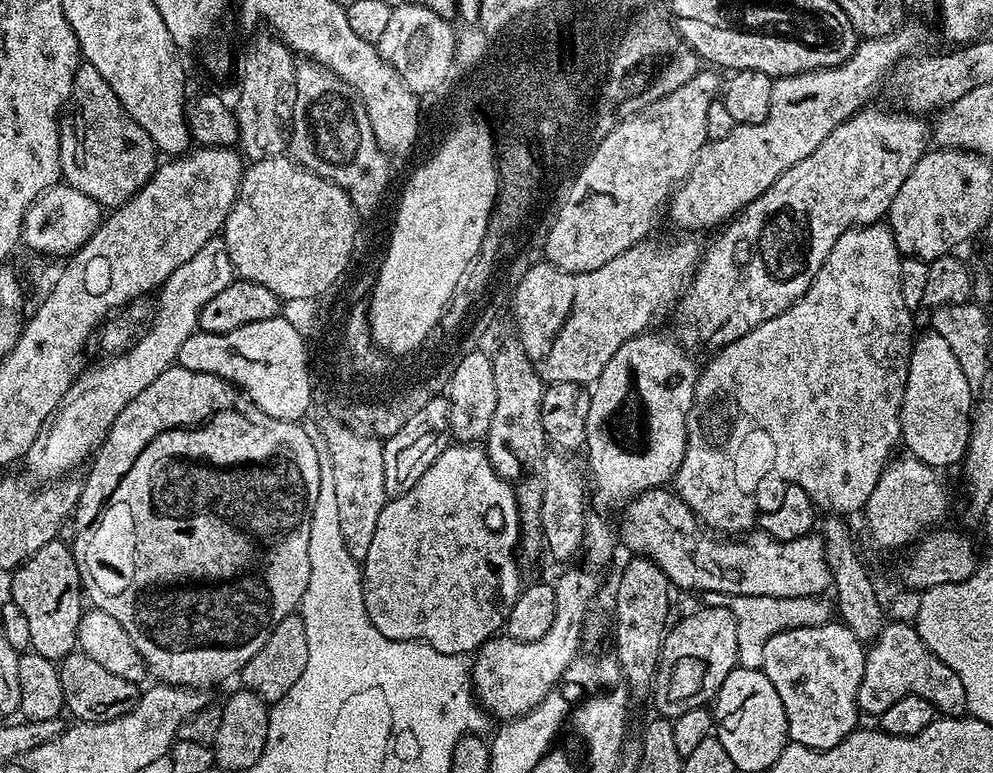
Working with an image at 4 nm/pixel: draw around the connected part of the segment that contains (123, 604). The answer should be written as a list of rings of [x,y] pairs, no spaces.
[[[179,366],[167,368],[165,372],[158,374],[158,378],[154,378],[154,382],[150,382],[150,386],[146,386],[146,390],[142,390],[142,394],[135,396],[126,405],[122,414],[118,414],[118,418],[112,423],[110,430],[104,435],[104,439],[100,441],[91,457],[92,469],[89,470],[88,477],[83,477],[80,501],[76,504],[73,519],[73,522],[75,521],[74,542],[71,541],[70,547],[79,568],[80,587],[83,595],[87,599],[88,596],[92,599],[91,607],[106,610],[106,614],[112,615],[116,621],[122,622],[122,630],[126,630],[126,634],[130,634],[130,642],[134,642],[138,654],[142,654],[144,665],[148,667],[149,673],[153,677],[156,675],[155,679],[161,684],[173,684],[176,688],[204,690],[207,689],[207,684],[220,684],[223,680],[230,679],[231,676],[235,677],[244,669],[246,662],[250,662],[250,658],[254,658],[254,654],[258,654],[258,650],[262,650],[268,633],[272,631],[274,623],[272,611],[276,607],[280,607],[278,610],[280,616],[293,615],[299,609],[300,602],[306,594],[306,582],[310,576],[310,556],[308,554],[310,518],[312,517],[310,497],[314,498],[318,492],[318,482],[322,475],[322,469],[320,469],[322,456],[318,451],[317,441],[315,439],[312,441],[308,437],[307,430],[300,428],[304,426],[297,421],[270,418],[270,414],[265,412],[261,416],[256,416],[256,408],[248,408],[248,420],[252,420],[252,424],[244,424],[244,428],[248,428],[248,432],[244,432],[244,444],[240,444],[240,440],[236,440],[236,436],[232,436],[232,444],[224,444],[224,452],[220,452],[220,464],[224,464],[222,476],[226,478],[226,486],[194,486],[194,494],[192,494],[192,456],[204,456],[204,448],[208,448],[208,444],[204,444],[204,436],[200,436],[199,433],[197,436],[192,436],[192,432],[164,432],[164,436],[160,436],[160,440],[164,440],[164,444],[160,444],[160,448],[148,448],[148,452],[144,452],[144,456],[140,456],[140,464],[136,464],[136,468],[132,468],[132,476],[128,476],[128,480],[124,480],[124,484],[120,484],[120,492],[116,492],[116,500],[112,500],[112,508],[108,508],[108,512],[92,512],[94,504],[102,504],[106,500],[106,496],[114,488],[118,476],[122,472],[126,472],[126,468],[134,460],[136,452],[144,444],[144,440],[148,444],[148,440],[152,438],[152,434],[156,432],[158,426],[162,426],[164,422],[176,420],[176,412],[180,408],[192,408],[192,375],[194,374],[194,370]]]

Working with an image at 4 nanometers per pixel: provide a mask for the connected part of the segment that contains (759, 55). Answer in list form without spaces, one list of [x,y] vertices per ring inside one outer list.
[[[684,28],[679,36],[683,43],[688,43],[704,60],[709,60],[717,69],[727,70],[758,70],[762,74],[773,78],[781,76],[797,76],[803,72],[813,72],[819,68],[839,68],[844,63],[845,53],[840,53],[836,48],[811,48],[808,44],[802,44],[801,39],[794,41],[766,40],[764,37],[740,36],[731,32],[708,32],[708,28]]]

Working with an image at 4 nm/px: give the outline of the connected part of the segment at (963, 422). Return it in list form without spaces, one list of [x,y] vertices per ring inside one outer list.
[[[931,330],[925,332],[925,336],[915,337],[908,359],[908,377],[900,407],[900,440],[916,460],[921,460],[928,468],[943,470],[951,464],[959,465],[968,449],[974,411],[974,385],[966,378],[966,374],[962,374],[962,366],[958,366],[958,358],[954,358],[946,338]]]

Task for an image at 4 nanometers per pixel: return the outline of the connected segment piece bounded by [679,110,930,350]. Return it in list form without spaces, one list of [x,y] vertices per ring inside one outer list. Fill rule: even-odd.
[[[907,110],[866,111],[858,111],[837,126],[821,142],[818,150],[814,150],[814,154],[790,166],[790,170],[786,170],[766,191],[754,198],[754,202],[745,206],[709,248],[707,245],[703,249],[700,263],[687,285],[688,293],[686,288],[679,297],[680,324],[688,331],[690,339],[709,344],[712,350],[719,350],[725,344],[750,334],[750,330],[782,314],[803,298],[842,233],[887,217],[894,194],[902,190],[902,182],[906,182],[910,170],[914,170],[929,147],[930,128],[920,121],[923,119],[919,115]]]

